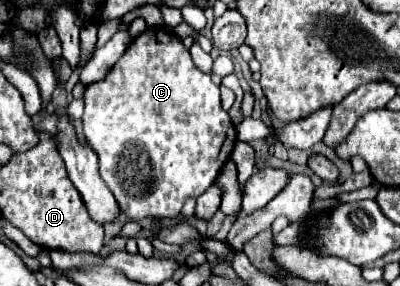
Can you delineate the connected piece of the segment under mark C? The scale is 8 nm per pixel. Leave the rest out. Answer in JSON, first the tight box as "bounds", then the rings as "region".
{"bounds":[83,30,237,220],"region":[[[147,30],[143,32],[139,38],[135,38],[131,42],[131,46],[125,50],[125,54],[117,60],[117,64],[109,70],[109,74],[95,82],[89,84],[85,90],[85,112],[83,112],[83,130],[85,130],[85,138],[87,142],[93,146],[93,150],[97,150],[99,154],[99,170],[101,170],[101,178],[105,178],[109,190],[113,192],[113,196],[119,202],[121,212],[125,212],[131,220],[143,220],[143,218],[177,218],[185,200],[187,198],[199,198],[219,176],[223,164],[229,160],[235,140],[237,140],[237,130],[229,118],[229,114],[221,108],[221,98],[219,98],[219,86],[215,86],[211,82],[211,76],[203,74],[191,60],[191,54],[187,48],[183,48],[179,38],[161,38],[159,30]]]}

